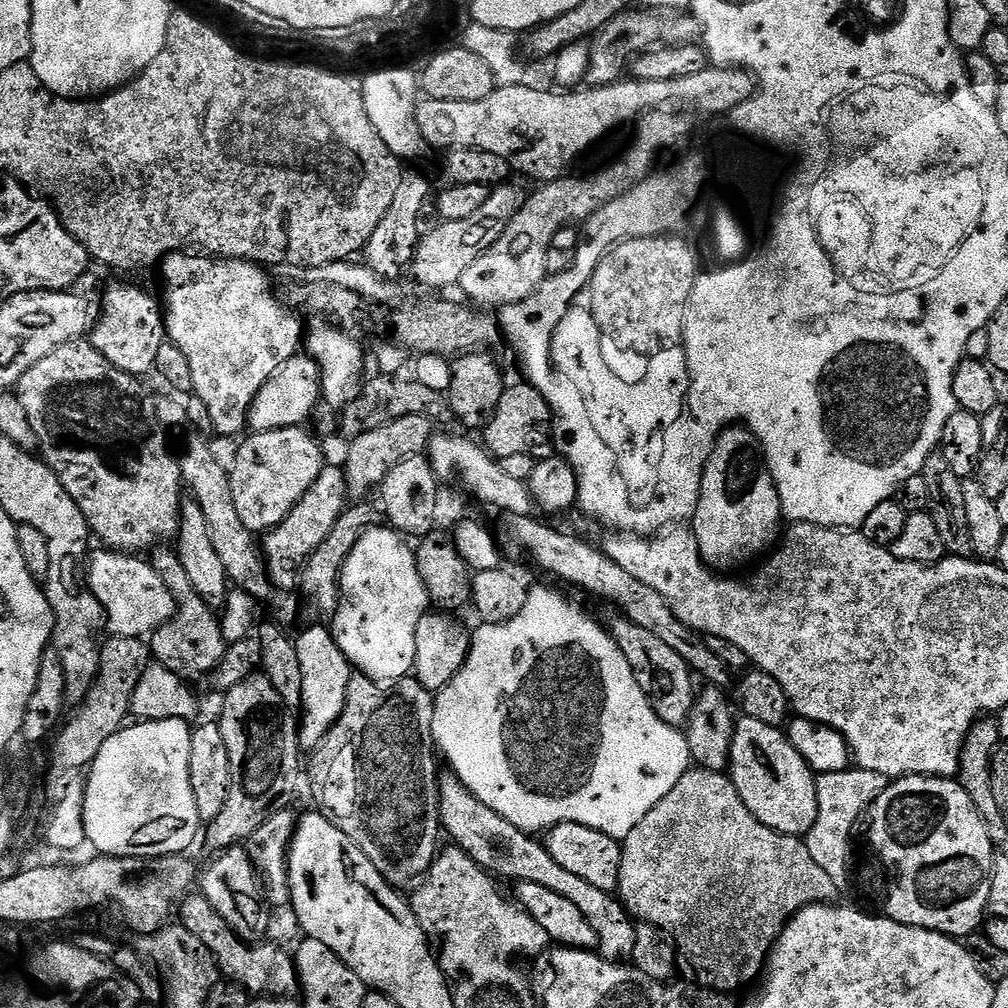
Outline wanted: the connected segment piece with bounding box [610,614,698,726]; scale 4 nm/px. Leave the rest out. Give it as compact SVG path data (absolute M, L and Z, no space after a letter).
M616 614L612 624L610 623L610 631L622 654L626 654L634 678L638 678L638 686L642 686L650 706L658 716L673 726L687 725L688 716L698 695L698 688L692 685L694 673L682 658L682 654L666 646L666 642L662 642L658 634L630 622L623 614Z

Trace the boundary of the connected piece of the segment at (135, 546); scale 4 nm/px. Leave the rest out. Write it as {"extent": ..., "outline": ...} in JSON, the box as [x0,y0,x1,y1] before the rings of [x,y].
{"extent":[14,338,182,554],"outline":[[[81,338],[72,340],[69,344],[58,346],[42,362],[34,362],[26,374],[16,384],[14,395],[22,402],[22,410],[26,410],[26,418],[36,435],[36,448],[38,449],[39,459],[43,460],[53,474],[62,482],[66,494],[82,510],[86,518],[91,535],[101,540],[105,549],[113,552],[122,552],[125,554],[144,554],[157,546],[163,545],[167,538],[175,537],[180,521],[180,506],[182,503],[182,481],[180,478],[180,466],[175,455],[168,453],[168,444],[164,441],[165,425],[156,419],[153,409],[144,405],[144,392],[139,388],[137,377],[129,376],[127,372],[118,370],[112,364],[106,362],[87,339]]]}

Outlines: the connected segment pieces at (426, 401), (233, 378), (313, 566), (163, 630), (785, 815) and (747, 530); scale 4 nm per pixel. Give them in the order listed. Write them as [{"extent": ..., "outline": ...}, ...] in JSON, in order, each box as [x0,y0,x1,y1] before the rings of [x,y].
[{"extent":[338,374,453,437],"outline":[[[376,374],[373,380],[371,377],[361,387],[358,398],[354,398],[354,402],[350,402],[338,417],[338,425],[340,424],[341,430],[345,432],[345,437],[361,436],[370,430],[378,430],[378,426],[389,424],[398,418],[406,418],[410,414],[428,416],[434,422],[453,419],[452,409],[441,393],[422,386],[422,382],[414,378],[400,379],[404,378],[396,374]]]},{"extent":[162,252,302,436],"outline":[[[173,252],[171,256],[165,256],[162,261],[162,269],[164,268],[164,280],[169,284],[168,301],[163,301],[162,311],[164,313],[164,330],[167,339],[171,345],[177,347],[178,350],[186,356],[190,362],[191,377],[193,379],[192,392],[206,404],[213,419],[215,435],[219,436],[236,436],[241,431],[245,431],[248,423],[248,411],[250,410],[250,402],[254,402],[254,394],[258,394],[258,390],[262,390],[262,386],[266,386],[266,382],[270,378],[270,374],[274,374],[274,370],[278,370],[278,366],[282,366],[282,362],[286,362],[291,356],[297,355],[302,348],[302,324],[300,328],[299,320],[292,314],[291,310],[272,293],[273,277],[259,264],[253,264],[251,260],[226,260],[223,258],[203,258],[204,260],[187,260],[184,252]]]},{"extent":[302,502,377,626],"outline":[[[356,502],[345,507],[344,513],[334,522],[334,530],[326,534],[326,542],[318,546],[308,559],[308,563],[302,569],[303,579],[312,580],[312,585],[305,590],[304,596],[304,624],[308,626],[320,626],[331,621],[340,605],[340,570],[344,567],[350,550],[358,542],[358,538],[365,530],[377,523],[376,512],[368,505],[368,502]]]},{"extent":[150,547,226,678],"outline":[[[157,547],[151,553],[150,563],[158,578],[162,578],[162,582],[166,584],[166,590],[170,590],[176,603],[176,613],[165,624],[158,626],[158,630],[150,637],[151,659],[166,666],[166,670],[178,674],[181,678],[211,677],[224,660],[226,651],[226,641],[220,629],[217,613],[201,598],[198,590],[194,590],[194,585],[186,575],[186,569],[182,567],[180,559],[171,547]]]},{"extent":[728,715,818,837],"outline":[[[741,715],[736,721],[728,763],[732,784],[758,822],[787,836],[807,837],[818,818],[816,776],[781,729]]]},{"extent":[690,426,781,573],"outline":[[[747,426],[725,428],[704,467],[698,506],[690,527],[704,563],[717,573],[735,573],[735,568],[750,563],[755,556],[763,557],[781,535],[780,495],[760,451],[759,440]]]}]

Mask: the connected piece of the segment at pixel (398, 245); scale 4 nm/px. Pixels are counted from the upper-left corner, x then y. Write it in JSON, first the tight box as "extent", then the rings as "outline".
{"extent":[362,171,428,281],"outline":[[[405,171],[398,182],[398,190],[394,190],[394,202],[390,202],[390,210],[378,222],[378,230],[370,234],[370,242],[364,247],[362,256],[368,267],[374,270],[383,280],[399,281],[399,276],[409,271],[412,254],[420,243],[420,211],[424,208],[424,199],[428,196],[428,180],[414,172]]]}

